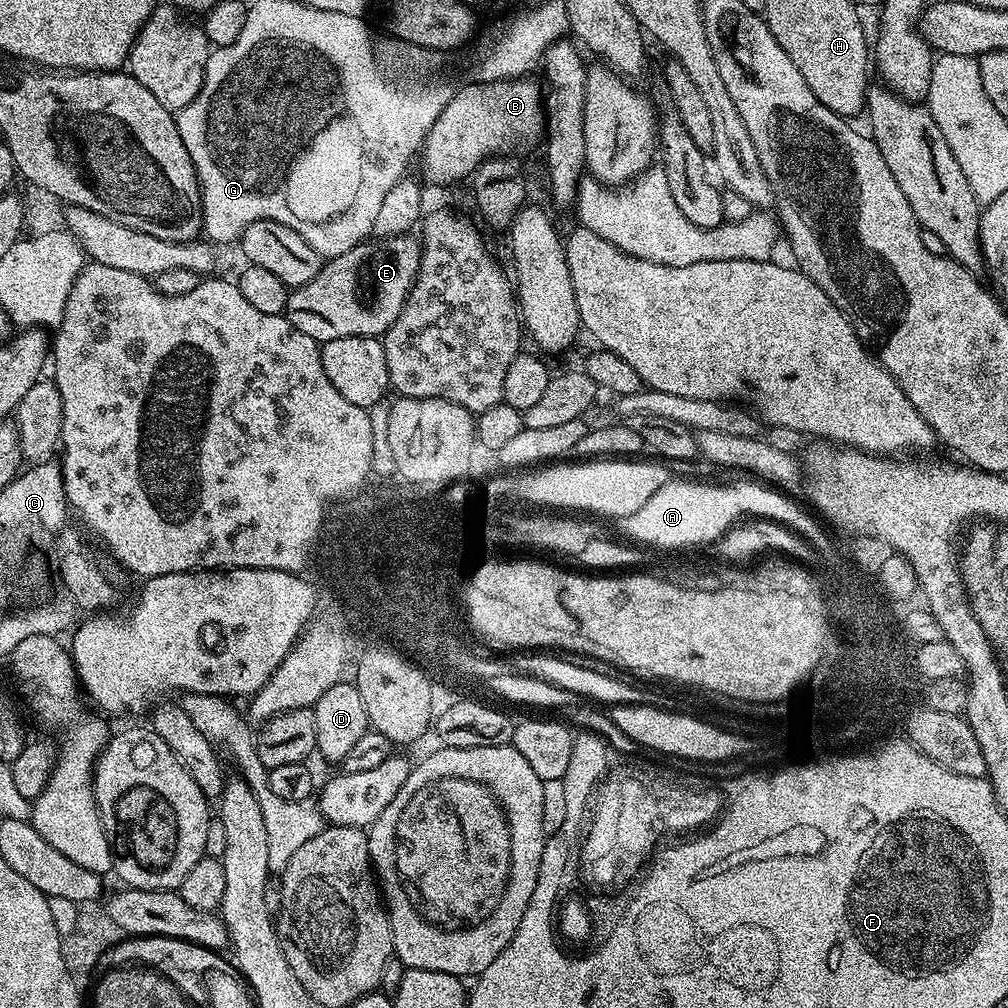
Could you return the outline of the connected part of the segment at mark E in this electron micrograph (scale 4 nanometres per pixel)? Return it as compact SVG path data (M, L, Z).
M408 233L372 238L346 250L346 254L325 259L318 274L314 274L310 282L289 291L283 315L287 316L290 326L294 326L294 330L302 330L302 334L310 334L310 338L317 342L351 336L383 337L401 313L420 268L421 241L414 237L415 235Z

